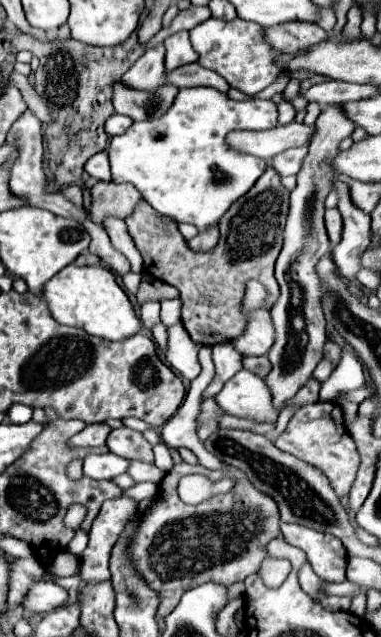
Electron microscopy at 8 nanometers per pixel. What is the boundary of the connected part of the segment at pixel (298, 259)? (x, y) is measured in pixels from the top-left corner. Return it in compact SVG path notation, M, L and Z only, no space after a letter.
M329 105L321 111L317 119L317 129L309 145L309 153L297 173L297 187L291 191L291 207L287 215L287 225L283 233L283 249L275 263L275 279L281 287L281 295L271 309L271 319L275 325L275 343L269 351L269 361L273 365L267 375L267 385L271 389L275 405L283 407L287 399L299 391L305 381L311 377L313 369L323 357L323 345L327 341L325 335L325 317L319 305L321 299L321 281L315 273L315 265L319 257L331 251L329 237L323 225L323 201L333 191L331 181L335 171L331 169L331 159L339 153L339 141L353 133L355 125L343 117L339 105Z

